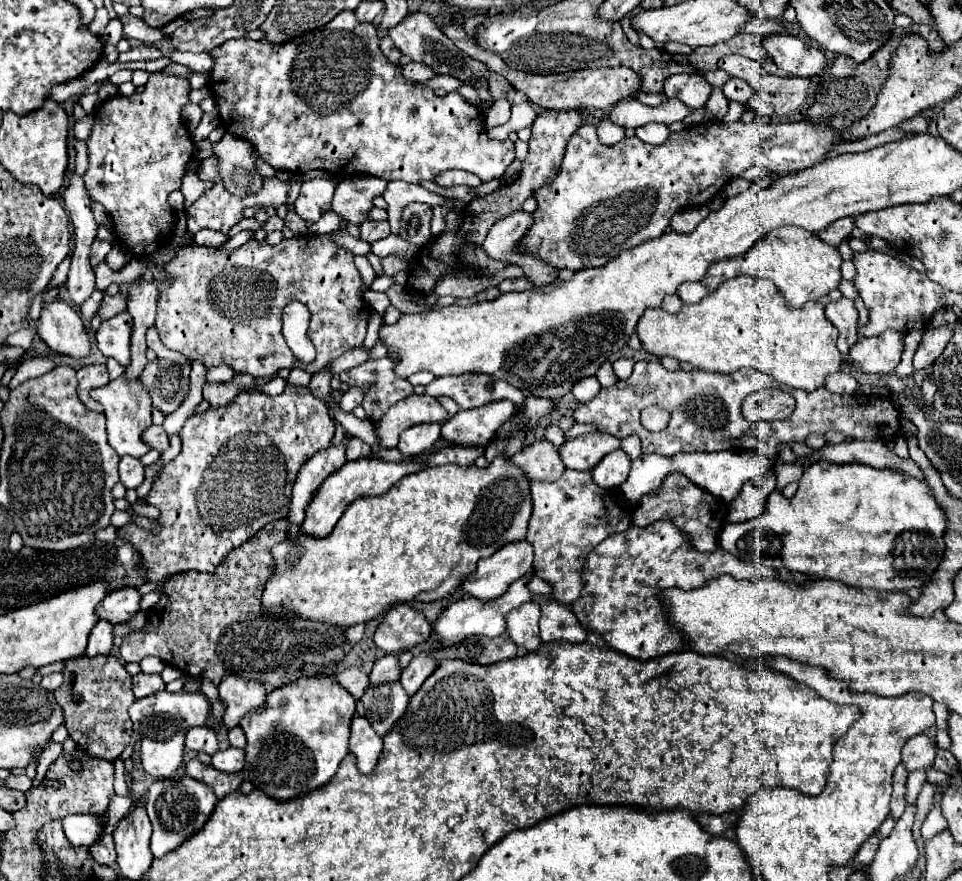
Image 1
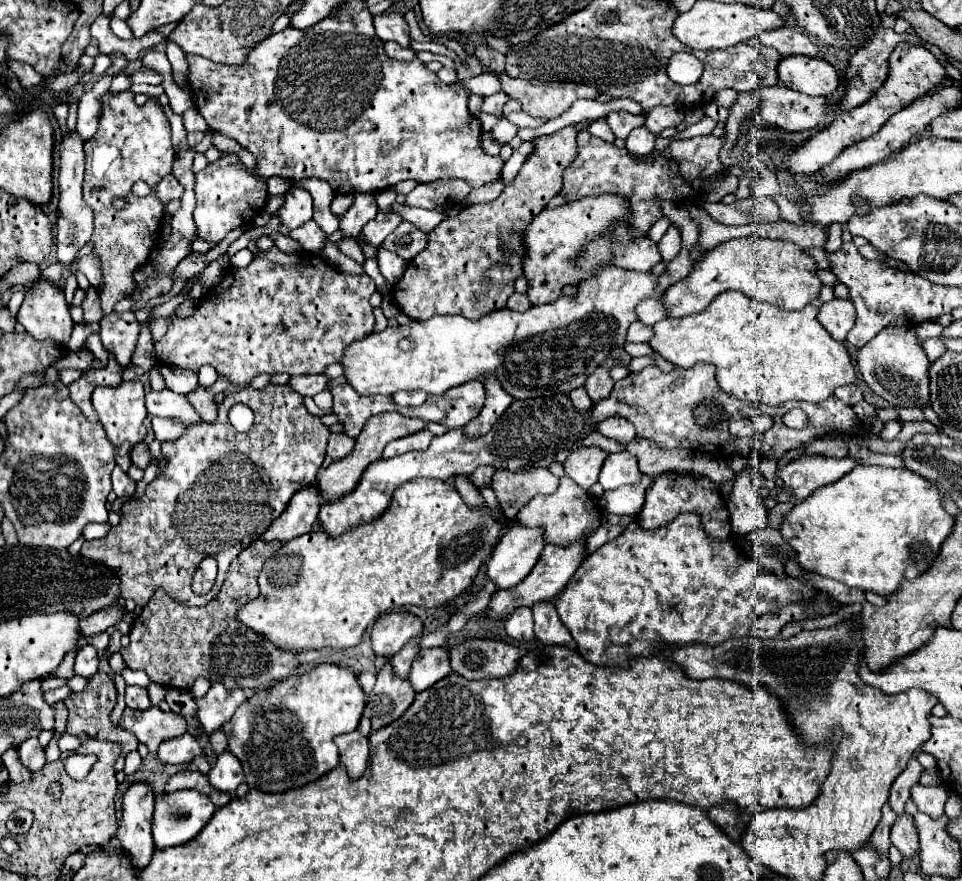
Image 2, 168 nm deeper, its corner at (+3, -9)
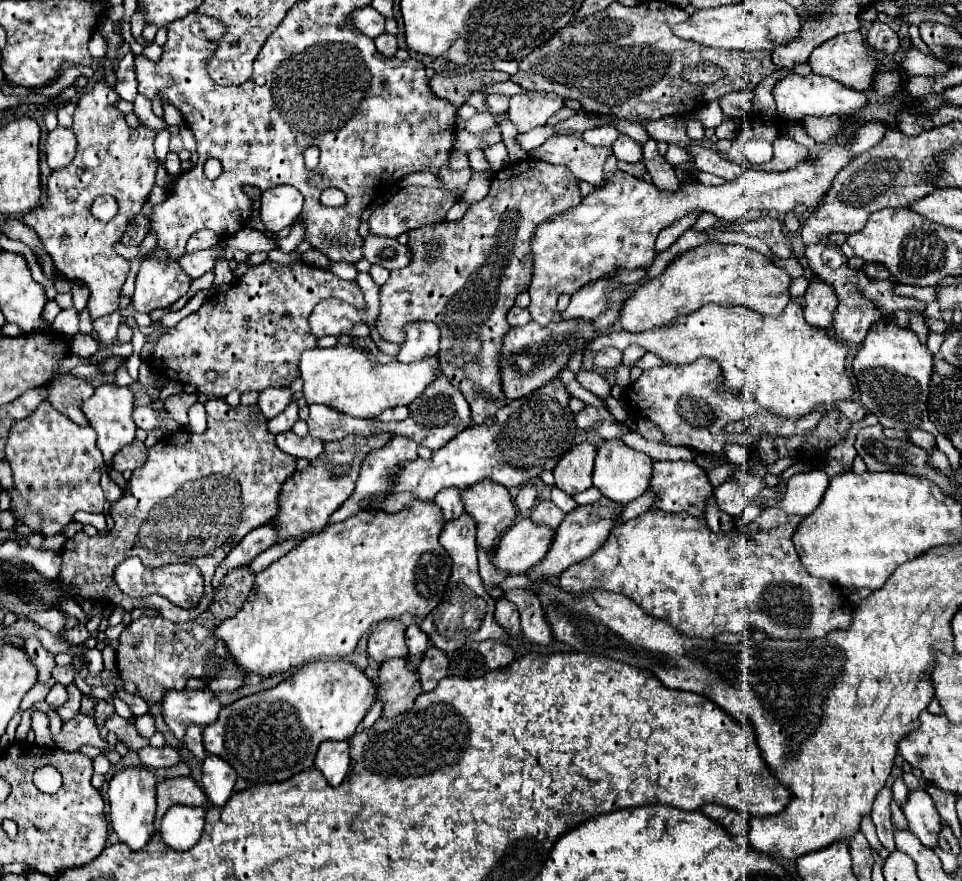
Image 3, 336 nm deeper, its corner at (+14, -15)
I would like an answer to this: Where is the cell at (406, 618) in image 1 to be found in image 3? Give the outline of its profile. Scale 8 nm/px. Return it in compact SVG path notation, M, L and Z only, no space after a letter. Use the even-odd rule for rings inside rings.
M398 619L380 621L368 637L368 655L378 663L392 657L406 657L408 647L404 641L404 631L406 625Z

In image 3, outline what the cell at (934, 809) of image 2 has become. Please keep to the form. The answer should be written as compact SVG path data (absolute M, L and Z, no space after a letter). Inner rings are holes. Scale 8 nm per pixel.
M896 779L894 785L892 785L892 793L894 793L894 799L902 805L902 803L908 799L908 793L910 793L910 791L908 791L908 787L904 785L902 779Z

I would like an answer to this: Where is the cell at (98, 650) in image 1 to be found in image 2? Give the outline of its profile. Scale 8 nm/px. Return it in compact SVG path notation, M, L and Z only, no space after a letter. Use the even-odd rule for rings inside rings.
M85 645L77 651L75 657L75 675L81 677L91 677L95 675L99 669L99 657L97 657L97 649L93 645Z

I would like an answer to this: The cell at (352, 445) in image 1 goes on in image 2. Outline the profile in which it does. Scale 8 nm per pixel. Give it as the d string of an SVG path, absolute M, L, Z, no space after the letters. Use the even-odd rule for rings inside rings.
M331 433L329 437L329 445L327 445L327 455L333 461L339 461L347 455L351 455L355 449L355 439L347 437L345 433Z

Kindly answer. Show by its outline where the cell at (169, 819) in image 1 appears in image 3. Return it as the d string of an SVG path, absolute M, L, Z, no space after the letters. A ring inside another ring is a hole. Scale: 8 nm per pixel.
M172 805L160 825L160 835L170 849L188 851L200 839L204 829L204 809Z

